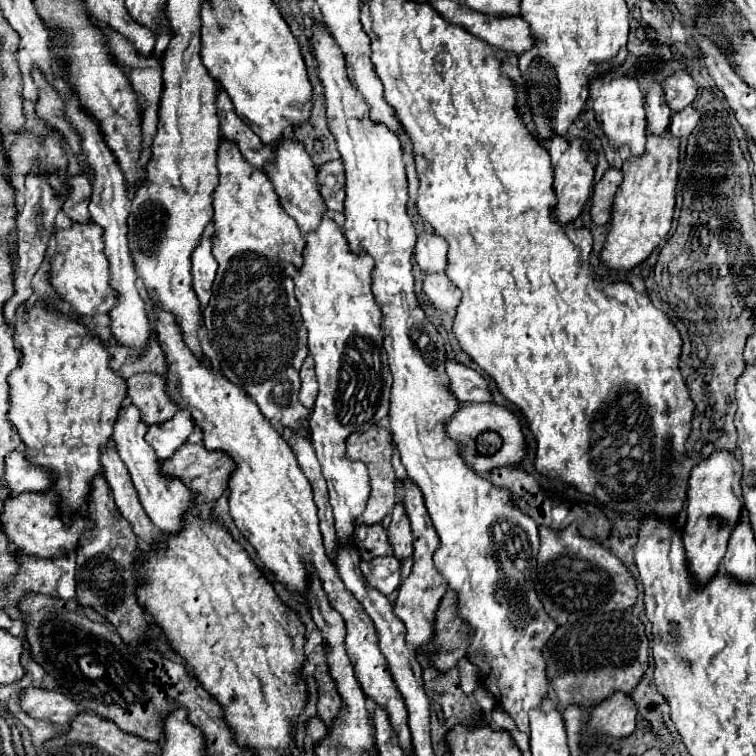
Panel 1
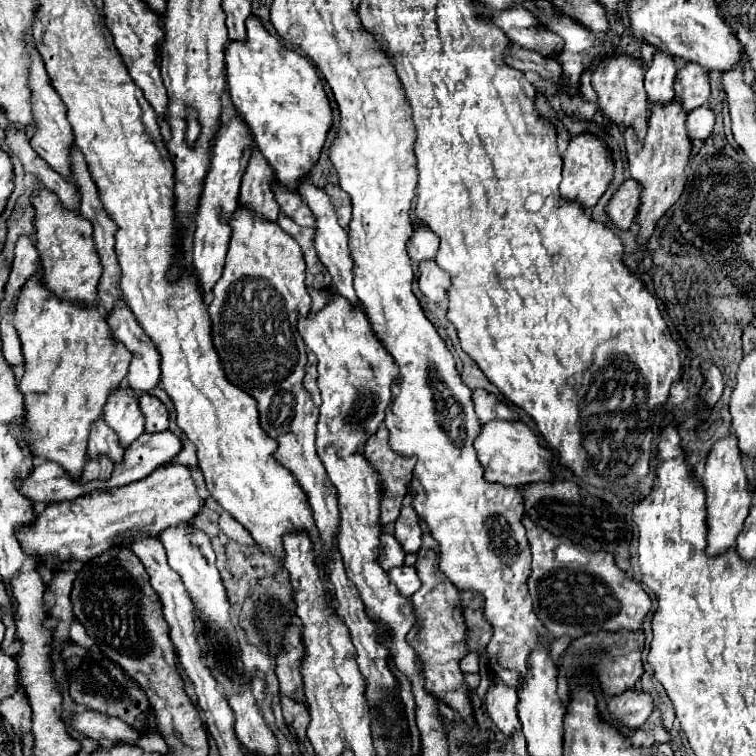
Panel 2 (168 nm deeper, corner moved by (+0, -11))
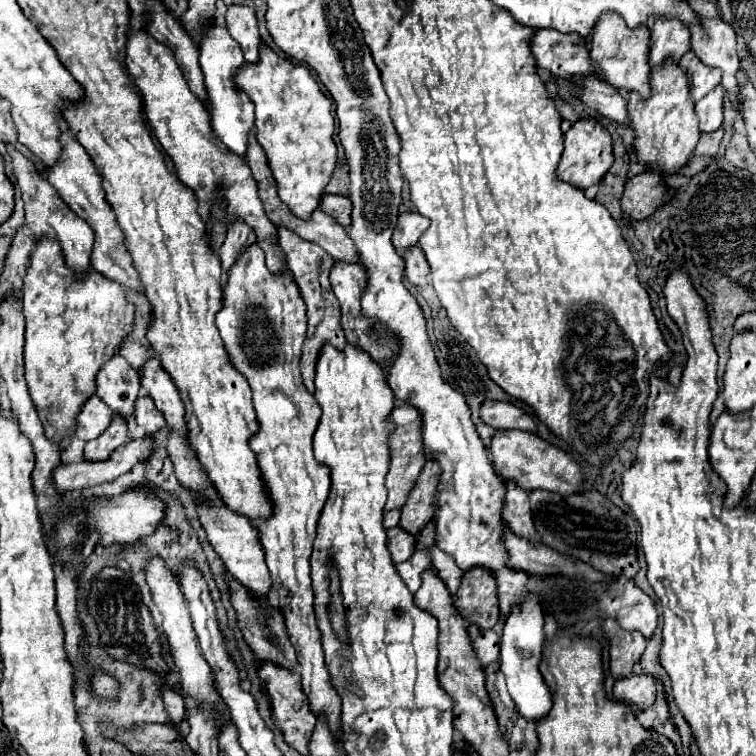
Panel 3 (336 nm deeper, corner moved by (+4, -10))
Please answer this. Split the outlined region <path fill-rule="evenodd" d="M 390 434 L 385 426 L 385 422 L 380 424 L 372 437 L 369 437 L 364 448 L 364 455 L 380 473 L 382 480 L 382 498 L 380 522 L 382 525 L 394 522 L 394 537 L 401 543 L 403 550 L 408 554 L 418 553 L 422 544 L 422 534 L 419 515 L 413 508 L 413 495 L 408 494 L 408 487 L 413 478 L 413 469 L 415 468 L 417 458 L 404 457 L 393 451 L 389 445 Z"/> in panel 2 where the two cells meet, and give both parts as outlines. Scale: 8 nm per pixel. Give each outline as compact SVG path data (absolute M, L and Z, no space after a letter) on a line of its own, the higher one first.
M385 422L380 424L364 448L364 455L380 473L382 480L382 498L380 522L382 525L397 520L402 501L408 494L408 487L413 478L417 458L404 457L393 451L389 445L390 434Z
M413 495L403 498L400 514L394 521L394 537L401 543L408 554L418 553L422 544L422 534L419 515L413 508Z

